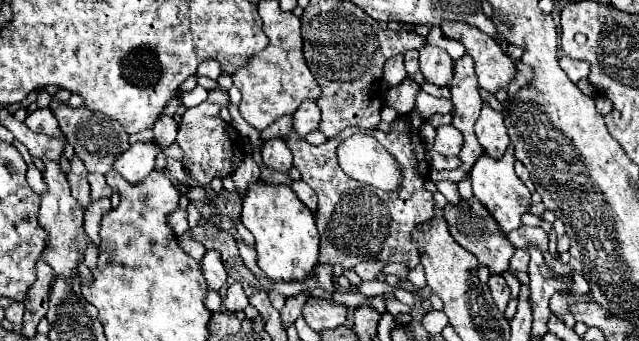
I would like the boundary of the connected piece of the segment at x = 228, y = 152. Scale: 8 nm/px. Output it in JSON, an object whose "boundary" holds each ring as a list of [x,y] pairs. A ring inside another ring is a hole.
{"boundary":[[[218,86],[208,94],[208,98],[204,100],[202,106],[186,110],[186,114],[182,116],[182,124],[178,128],[176,142],[180,144],[180,148],[184,152],[184,160],[188,162],[188,170],[190,170],[192,178],[200,186],[206,186],[212,178],[224,178],[224,176],[232,174],[234,168],[238,168],[238,162],[242,162],[242,158],[244,158],[244,142],[242,142],[238,130],[234,130],[228,122],[224,122],[220,118],[220,110],[226,104],[228,104],[228,96]]]}

